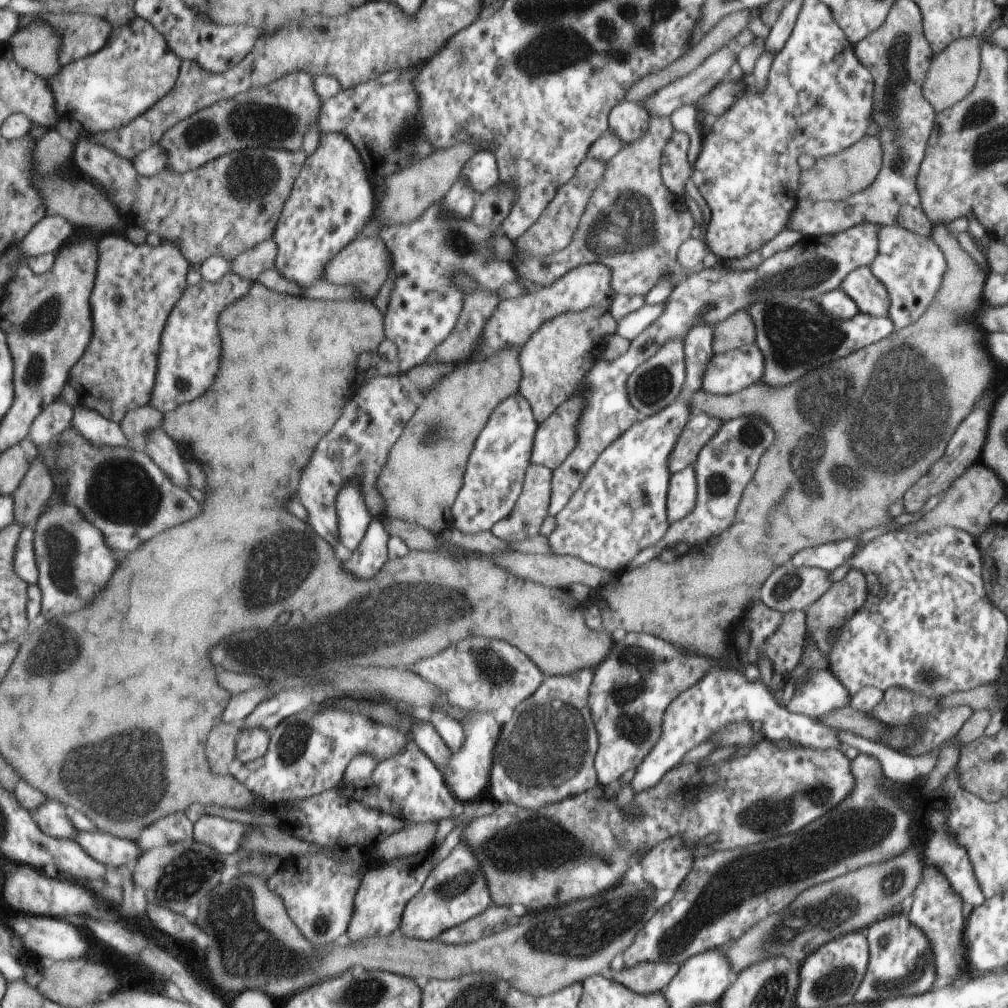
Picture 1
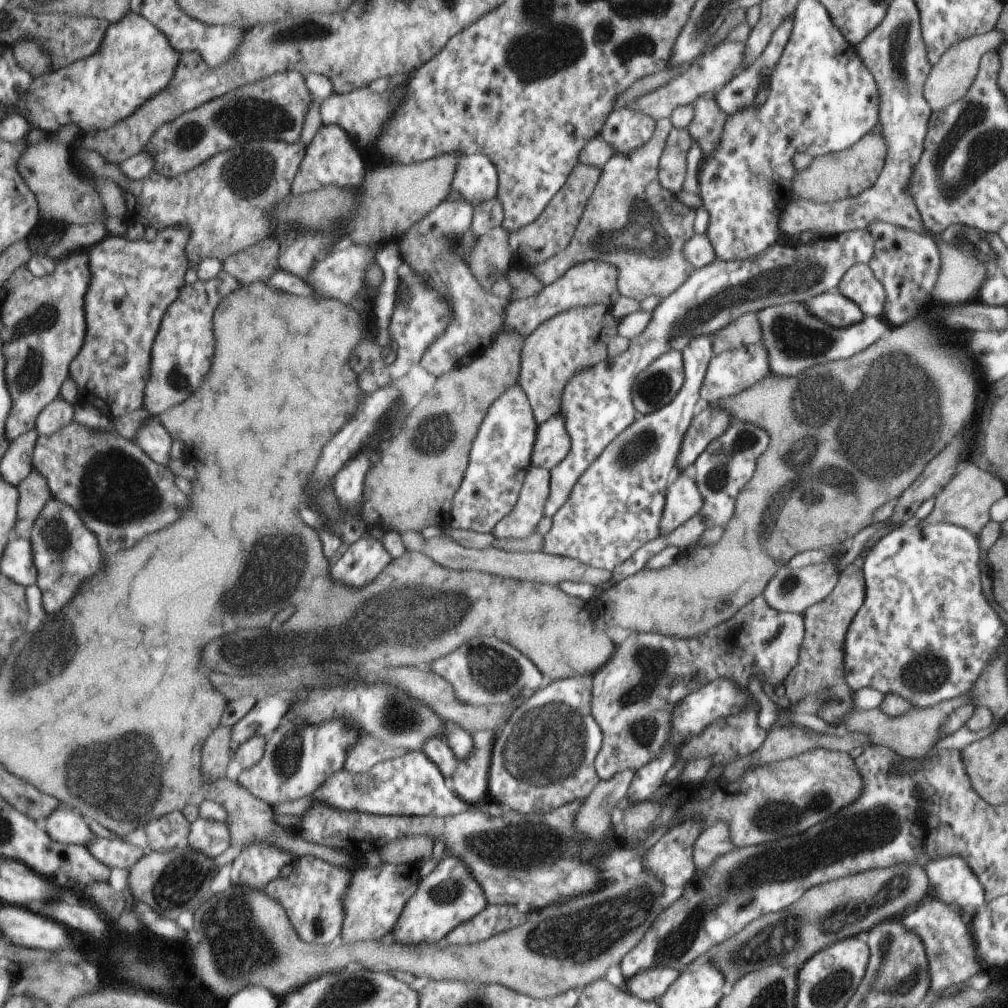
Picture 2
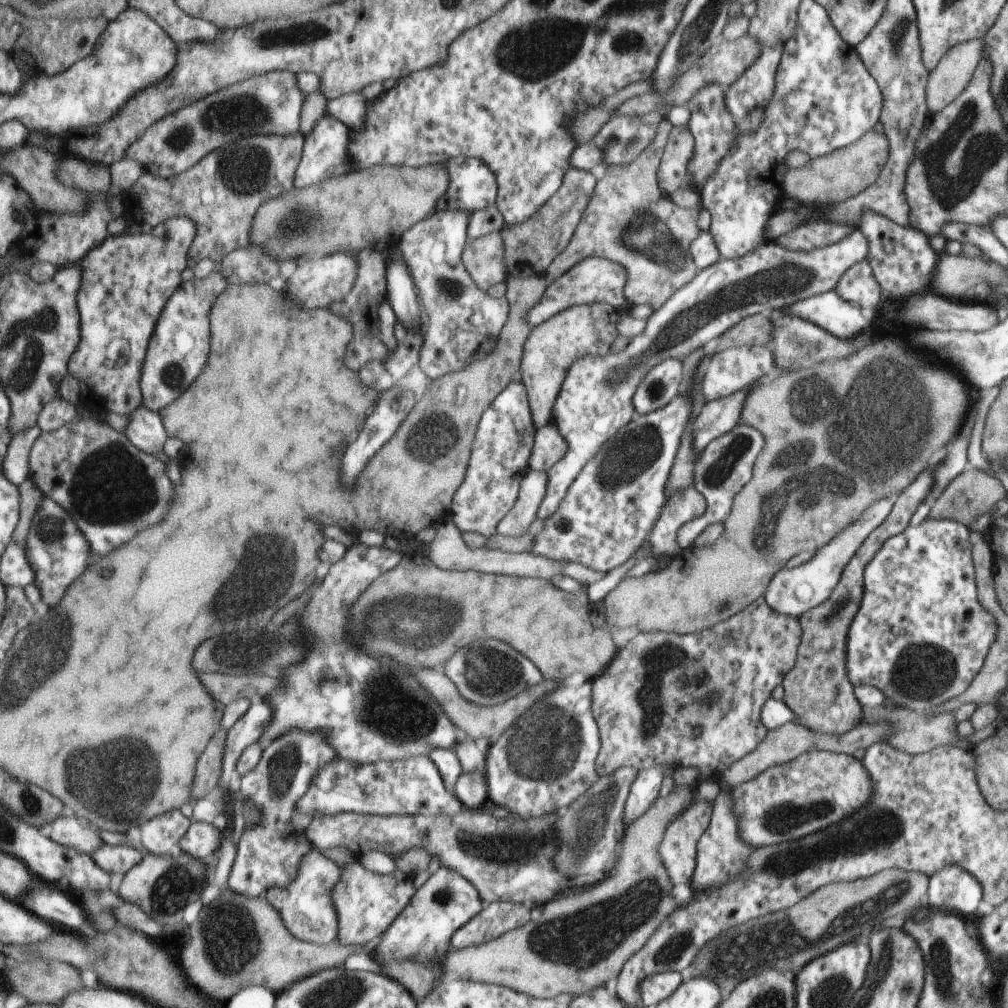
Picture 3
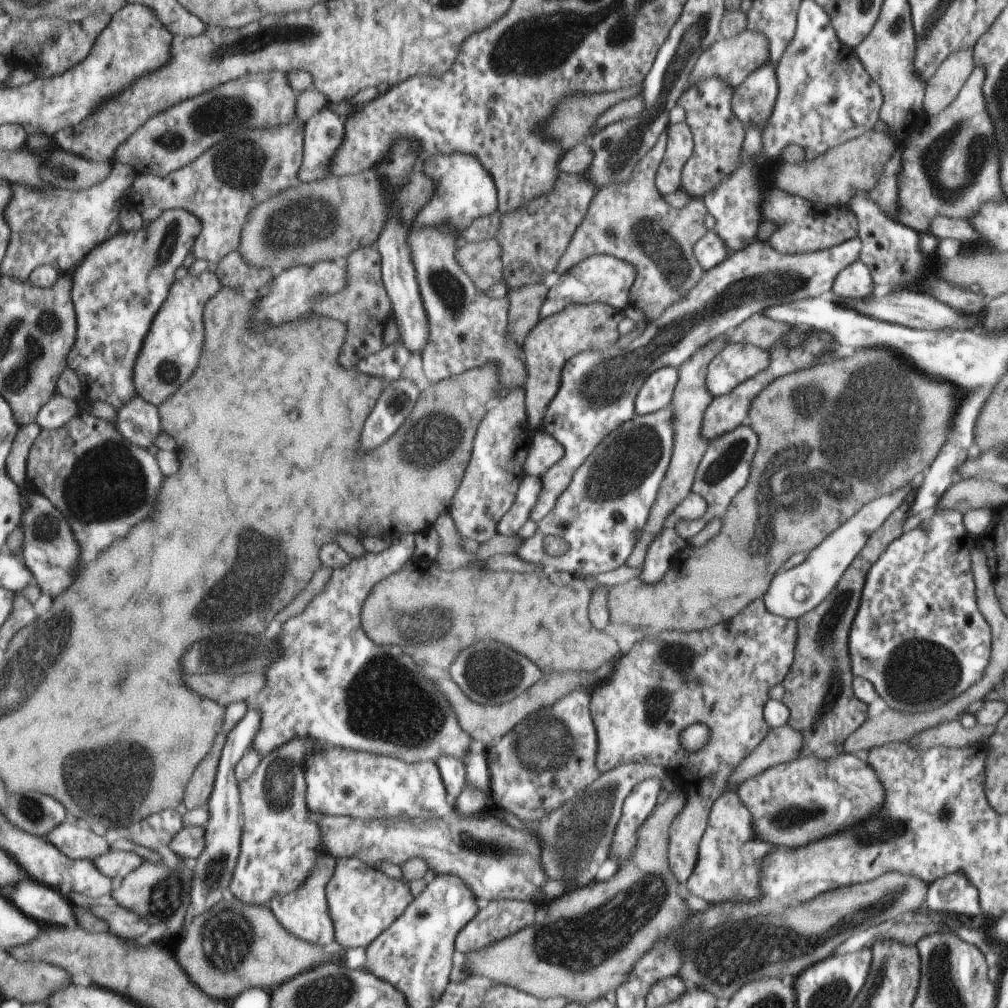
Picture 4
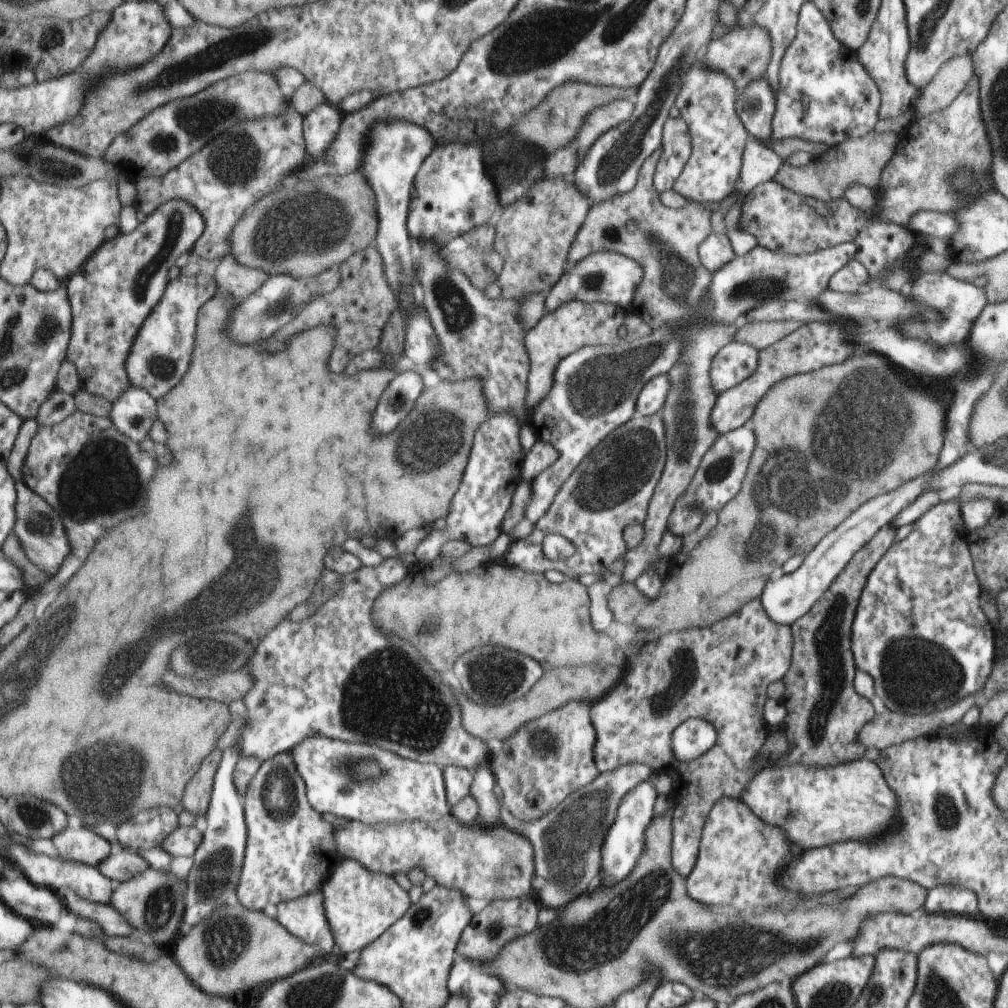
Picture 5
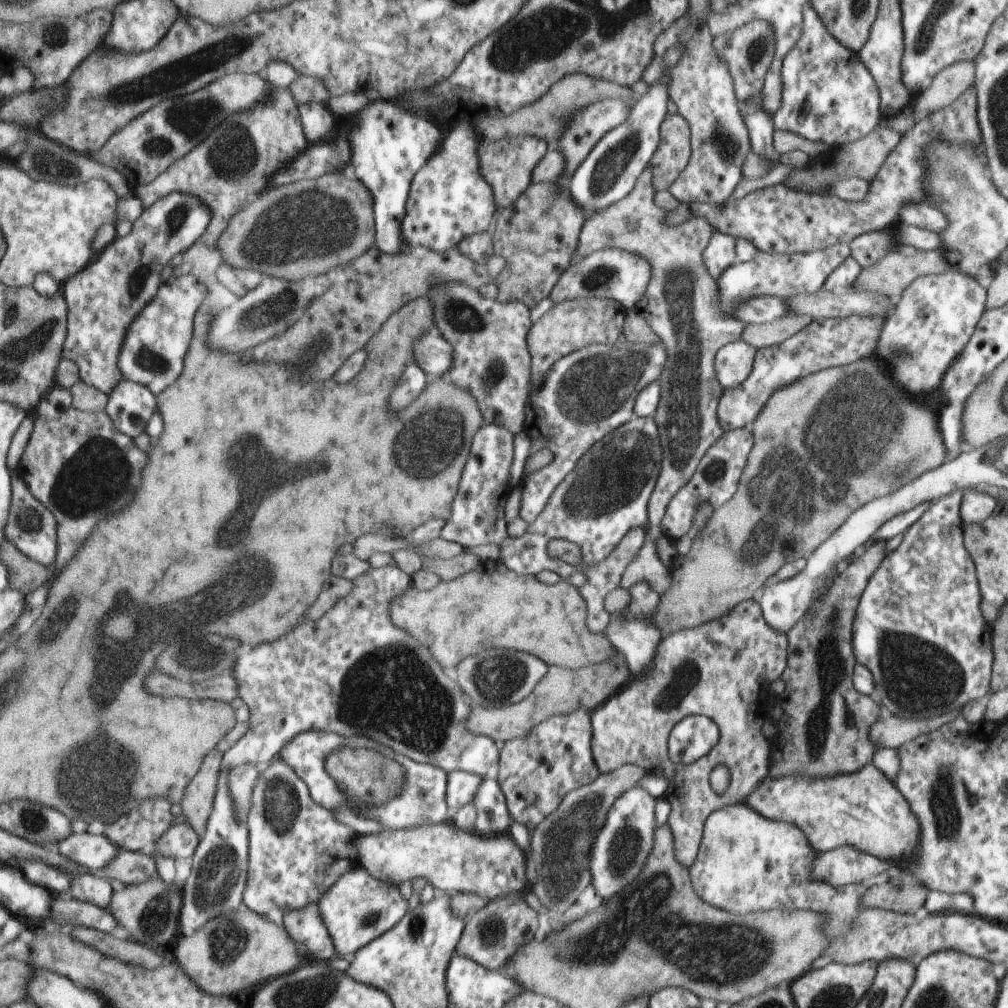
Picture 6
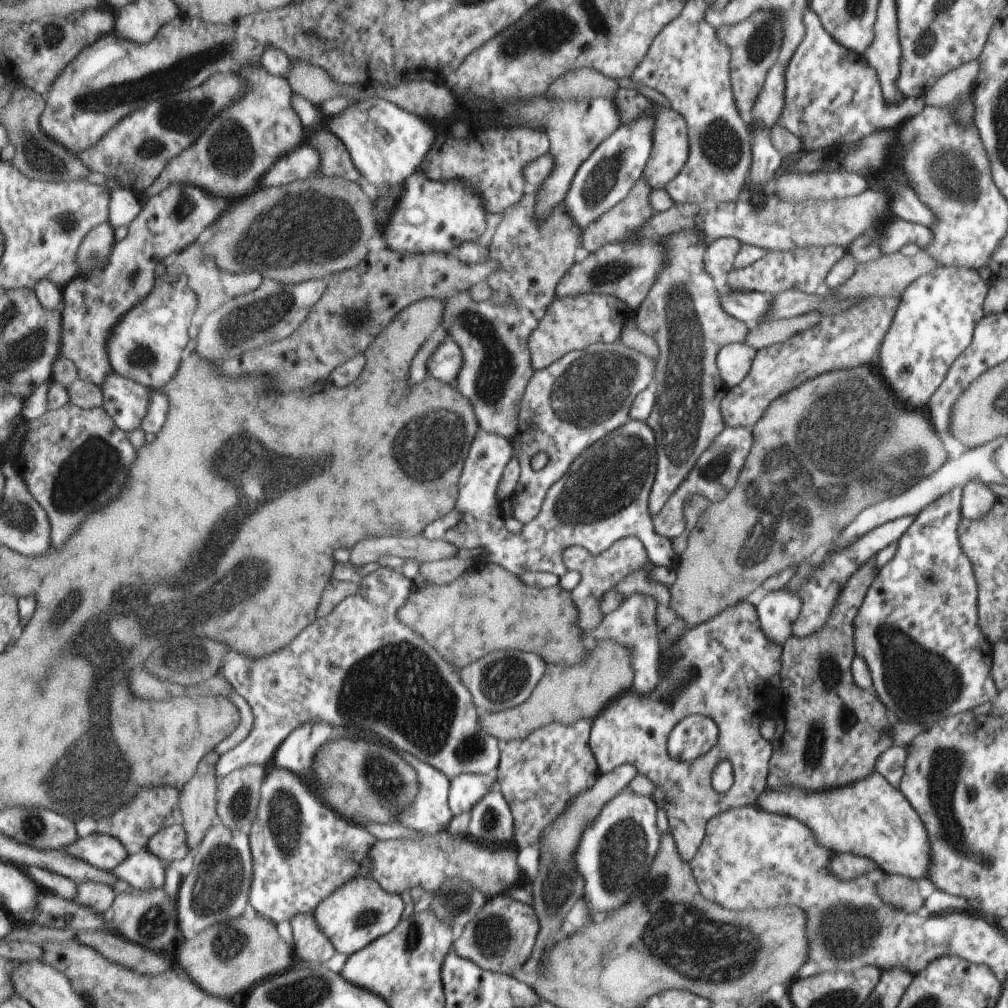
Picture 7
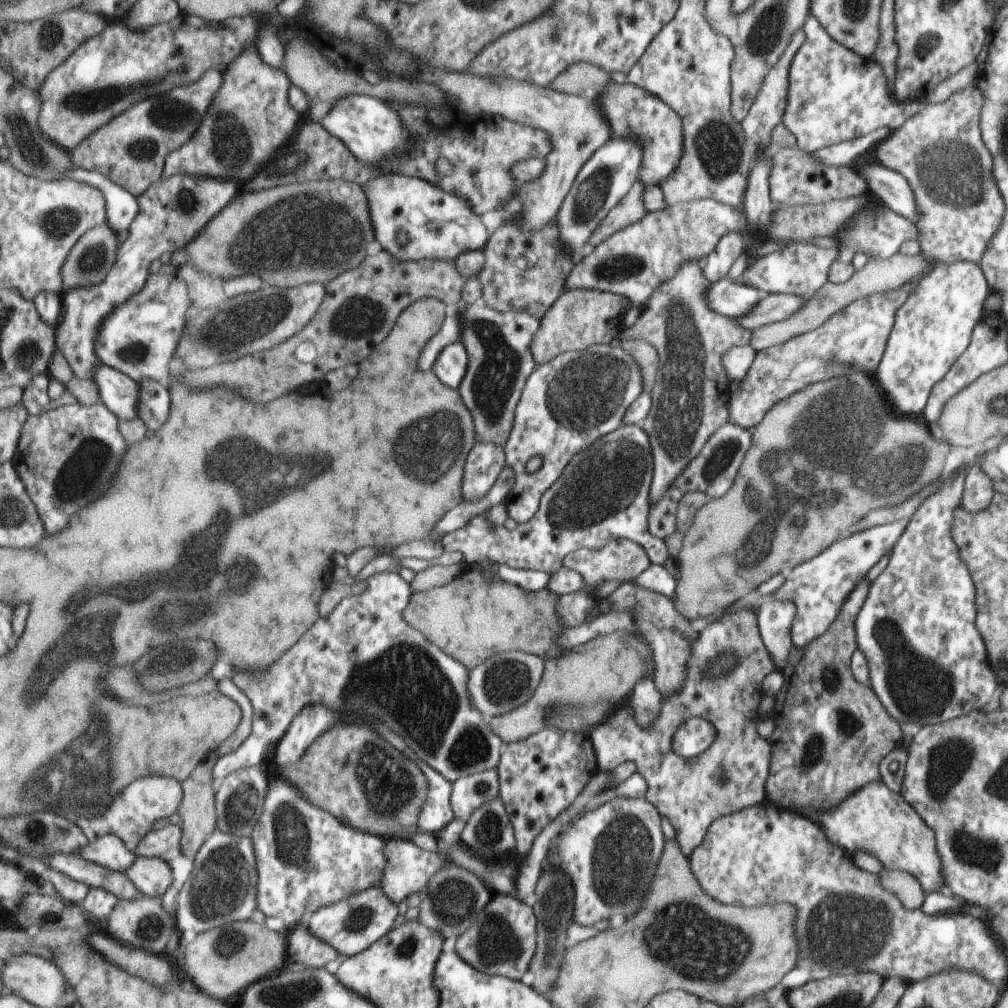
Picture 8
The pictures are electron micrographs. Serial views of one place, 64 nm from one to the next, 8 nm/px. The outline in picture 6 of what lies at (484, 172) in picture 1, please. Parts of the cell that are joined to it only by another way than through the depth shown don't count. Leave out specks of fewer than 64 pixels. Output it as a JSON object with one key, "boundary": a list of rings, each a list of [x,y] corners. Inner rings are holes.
{"boundary":[[[457,121],[447,136],[441,140],[439,147],[432,153],[429,160],[413,174],[404,204],[404,215],[400,220],[400,235],[405,249],[421,246],[437,254],[453,249],[462,238],[483,233],[491,222],[493,214],[498,213],[492,201],[490,186],[485,184],[477,170],[477,140],[469,122]]]}

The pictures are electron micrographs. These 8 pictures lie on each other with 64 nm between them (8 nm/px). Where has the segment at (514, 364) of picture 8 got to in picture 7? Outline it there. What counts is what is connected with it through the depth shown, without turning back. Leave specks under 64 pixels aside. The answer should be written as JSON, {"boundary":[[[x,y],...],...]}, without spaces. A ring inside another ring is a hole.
{"boundary":[[[467,292],[444,299],[444,318],[442,330],[460,346],[463,352],[463,365],[457,374],[455,387],[471,403],[482,431],[511,440],[517,429],[521,395],[529,377],[533,374],[531,352],[528,350],[528,338],[539,324],[527,309],[514,306],[500,307],[491,301],[474,302]]]}

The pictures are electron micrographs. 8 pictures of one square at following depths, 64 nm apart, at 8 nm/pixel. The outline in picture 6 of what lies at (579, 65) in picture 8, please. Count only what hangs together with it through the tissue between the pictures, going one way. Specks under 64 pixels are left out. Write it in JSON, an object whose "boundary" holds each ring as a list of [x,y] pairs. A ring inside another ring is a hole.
{"boundary":[[[567,73],[557,82],[554,82],[533,104],[522,106],[507,116],[503,115],[495,118],[494,116],[485,116],[479,122],[482,140],[495,142],[511,138],[517,135],[531,135],[543,139],[547,143],[548,151],[556,150],[556,138],[566,127],[570,116],[588,105],[590,102],[603,99],[627,98],[629,90],[627,87],[600,79],[599,77],[589,77],[585,73]]]}

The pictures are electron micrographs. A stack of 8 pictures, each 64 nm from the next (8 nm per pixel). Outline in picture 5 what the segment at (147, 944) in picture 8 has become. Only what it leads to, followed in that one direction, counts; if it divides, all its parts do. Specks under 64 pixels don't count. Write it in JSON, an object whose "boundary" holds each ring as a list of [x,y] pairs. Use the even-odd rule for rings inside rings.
{"boundary":[[[149,867],[149,870],[138,877],[121,883],[114,890],[110,904],[132,923],[135,930],[151,934],[153,940],[157,936],[159,944],[167,944],[177,936],[179,924],[183,922],[186,888],[187,881],[180,881],[173,873],[163,874]]]}

